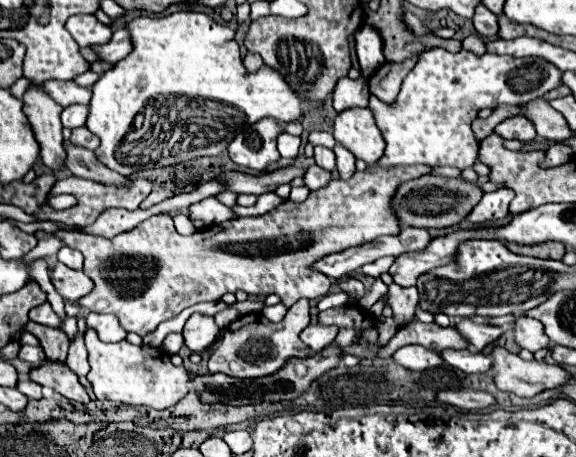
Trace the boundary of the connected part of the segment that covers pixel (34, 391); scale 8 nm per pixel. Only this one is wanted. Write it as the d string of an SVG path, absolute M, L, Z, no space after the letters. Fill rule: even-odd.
M20 379L16 389L20 393L24 393L28 399L40 399L42 397L42 385L38 385L38 383L30 381L30 379Z

